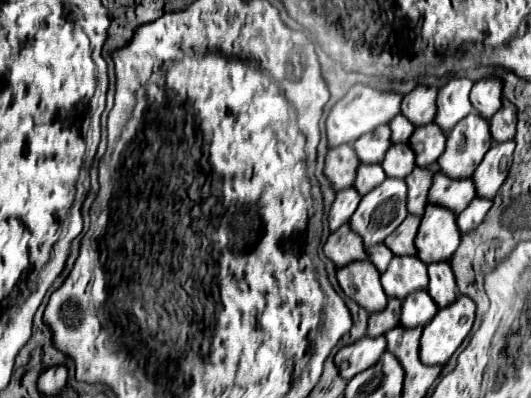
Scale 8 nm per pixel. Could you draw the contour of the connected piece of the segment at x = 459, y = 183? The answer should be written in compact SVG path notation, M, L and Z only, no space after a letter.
M438 171L434 175L434 183L432 183L428 201L436 205L444 205L452 209L454 213L460 213L470 205L474 197L476 197L476 185L472 185L472 177L450 179L448 175Z

